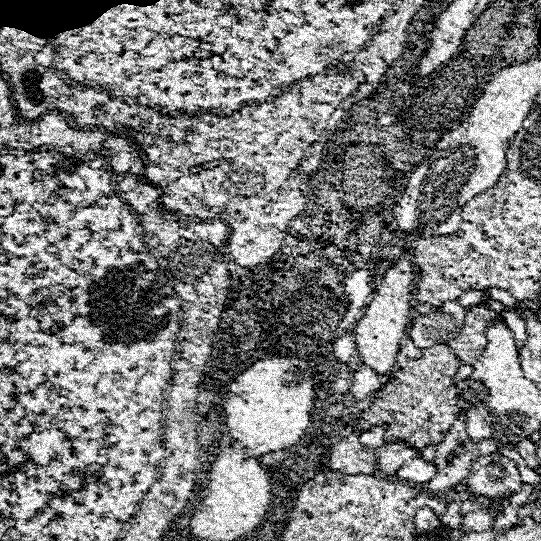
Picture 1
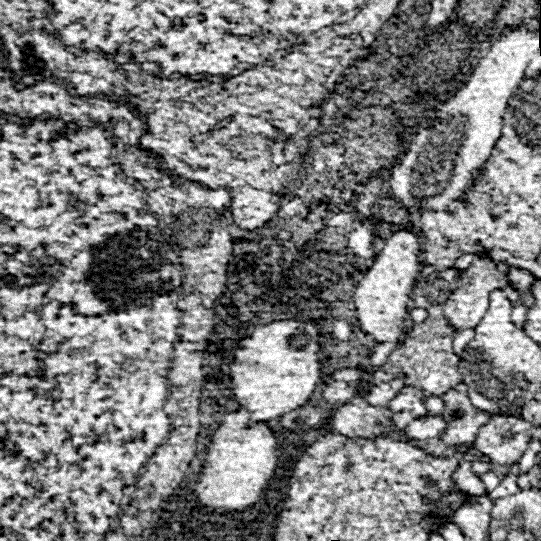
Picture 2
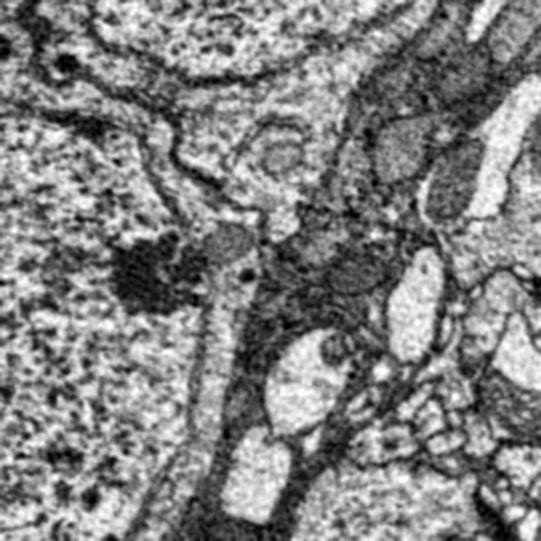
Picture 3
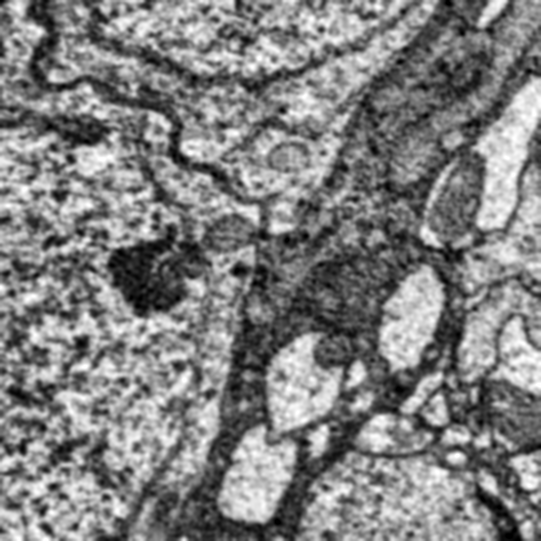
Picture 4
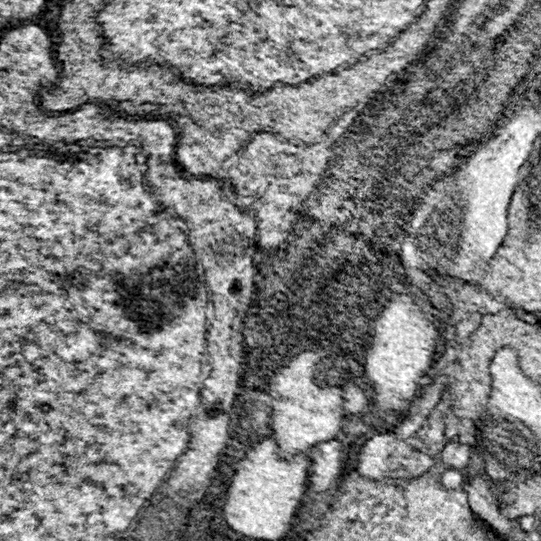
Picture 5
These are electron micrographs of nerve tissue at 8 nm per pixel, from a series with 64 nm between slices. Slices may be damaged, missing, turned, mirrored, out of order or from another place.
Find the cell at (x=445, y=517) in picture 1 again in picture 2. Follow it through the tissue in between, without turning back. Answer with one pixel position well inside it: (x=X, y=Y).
(x=468, y=482)

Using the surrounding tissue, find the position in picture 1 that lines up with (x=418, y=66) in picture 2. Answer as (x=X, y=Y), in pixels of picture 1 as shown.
(x=421, y=104)

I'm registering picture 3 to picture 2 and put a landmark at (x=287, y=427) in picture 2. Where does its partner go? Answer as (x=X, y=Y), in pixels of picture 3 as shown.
(x=303, y=446)

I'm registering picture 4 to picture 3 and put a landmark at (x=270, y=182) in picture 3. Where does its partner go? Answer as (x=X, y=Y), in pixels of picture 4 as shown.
(x=271, y=177)

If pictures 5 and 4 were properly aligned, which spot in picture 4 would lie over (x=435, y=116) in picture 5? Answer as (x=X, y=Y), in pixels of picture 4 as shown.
(x=440, y=97)

